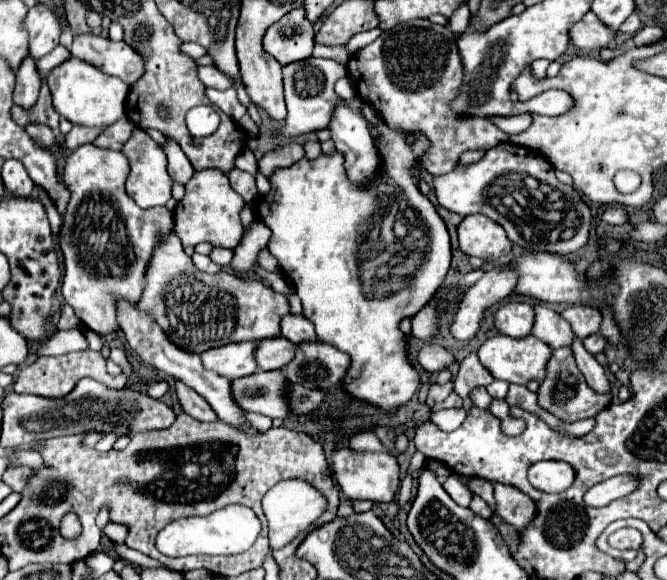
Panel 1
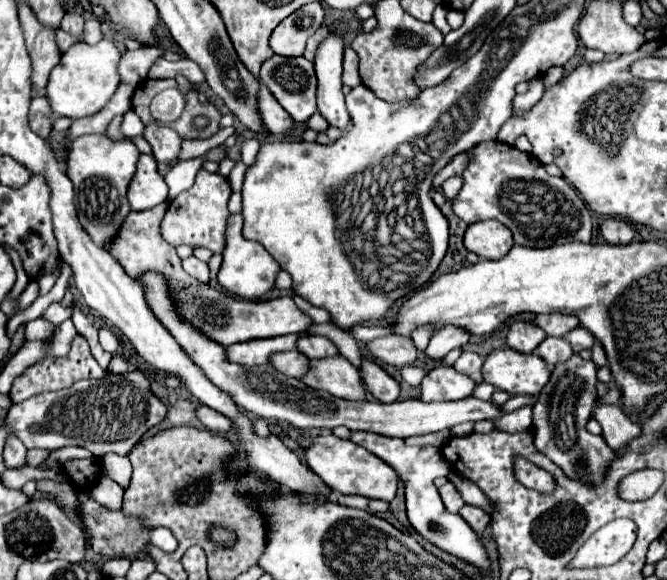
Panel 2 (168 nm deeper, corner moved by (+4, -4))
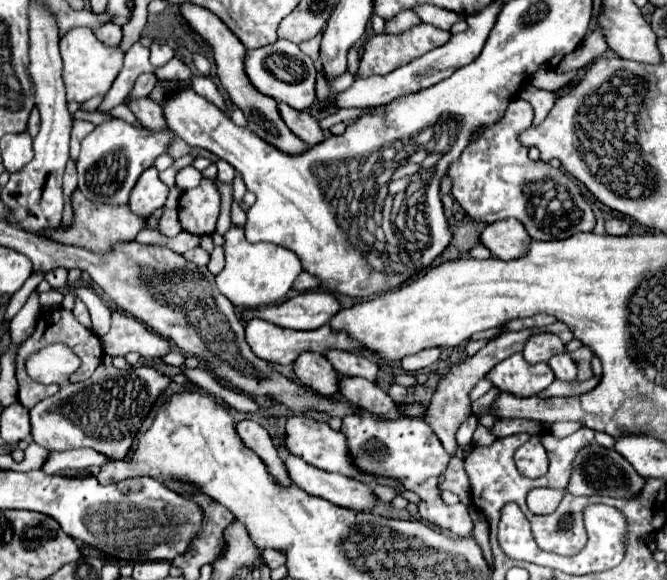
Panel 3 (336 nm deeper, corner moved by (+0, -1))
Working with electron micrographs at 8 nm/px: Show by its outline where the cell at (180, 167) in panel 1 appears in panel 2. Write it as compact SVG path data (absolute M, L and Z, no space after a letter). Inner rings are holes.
M162 123L146 125L144 139L150 143L156 161L174 161L180 153L180 135Z

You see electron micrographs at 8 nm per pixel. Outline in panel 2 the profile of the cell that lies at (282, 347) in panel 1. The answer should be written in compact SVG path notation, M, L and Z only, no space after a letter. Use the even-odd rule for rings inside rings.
M284 351L284 353L276 353L272 355L272 361L270 361L280 373L284 373L286 377L294 377L294 379L300 379L308 373L308 363L310 359L304 357L304 353L300 351Z

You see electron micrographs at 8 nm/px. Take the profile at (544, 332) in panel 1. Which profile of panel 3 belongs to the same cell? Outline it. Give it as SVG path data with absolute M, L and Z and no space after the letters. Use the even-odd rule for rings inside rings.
M564 352L564 354L554 354L550 360L548 360L552 372L556 374L558 380L572 380L576 378L576 364L572 362L570 354Z

